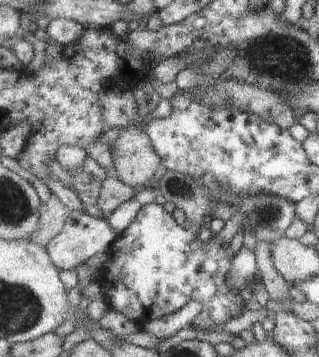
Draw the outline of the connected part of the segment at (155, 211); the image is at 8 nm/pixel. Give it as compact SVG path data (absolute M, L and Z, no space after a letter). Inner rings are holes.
M152 202L142 206L132 225L118 234L118 239L108 251L107 261L100 267L103 279L98 284L104 293L104 301L107 305L115 307L140 327L148 321L156 321L184 309L190 301L199 301L202 305L202 311L191 323L200 331L216 329L218 325L224 325L230 319L240 317L247 310L248 301L255 298L254 296L245 298L244 290L231 288L228 283L235 254L232 253L229 244L214 240L214 235L201 243L198 232L191 224L178 225L176 219L164 209L162 204Z

